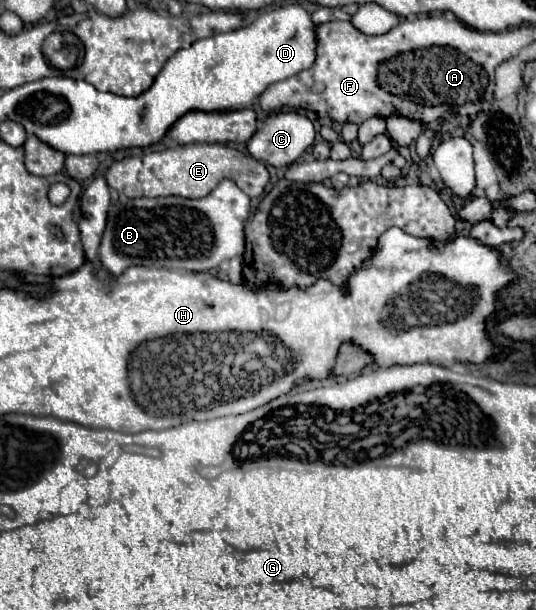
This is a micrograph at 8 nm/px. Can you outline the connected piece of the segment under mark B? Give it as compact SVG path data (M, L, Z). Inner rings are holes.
M222 180L208 196L188 200L180 196L166 198L120 198L108 212L108 224L100 242L100 266L108 276L120 276L130 266L168 268L178 272L208 272L220 262L242 256L244 222L250 216L250 198L230 180Z

